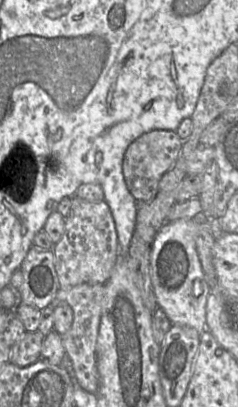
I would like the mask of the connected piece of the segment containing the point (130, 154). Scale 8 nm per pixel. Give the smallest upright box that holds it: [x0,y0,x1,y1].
[123,129,182,203]

